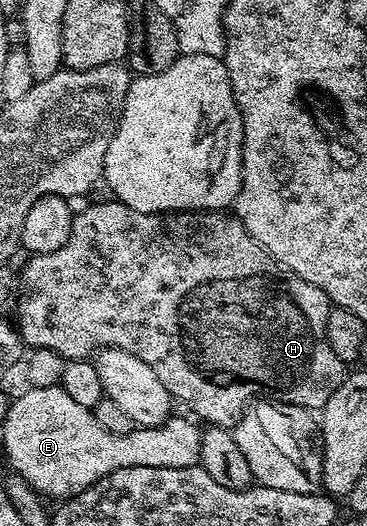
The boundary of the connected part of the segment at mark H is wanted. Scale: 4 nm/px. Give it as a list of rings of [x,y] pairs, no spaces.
[[[110,200],[111,202],[92,201],[80,214],[71,219],[71,231],[69,240],[57,248],[57,252],[48,254],[31,254],[28,262],[21,270],[21,293],[17,298],[17,310],[19,306],[19,322],[17,329],[24,347],[36,350],[37,348],[49,348],[51,352],[57,352],[65,360],[81,358],[98,351],[104,346],[116,346],[133,356],[137,360],[145,360],[153,372],[157,372],[157,380],[165,384],[172,399],[184,402],[190,413],[196,419],[204,418],[207,426],[225,426],[234,428],[241,420],[244,410],[252,400],[270,396],[289,406],[303,406],[312,412],[322,411],[323,406],[333,396],[349,374],[348,363],[341,361],[337,352],[329,348],[325,336],[325,324],[329,312],[333,309],[330,298],[321,292],[313,284],[301,280],[301,276],[283,269],[274,258],[271,258],[249,236],[249,232],[236,218],[234,213],[220,212],[217,210],[180,210],[165,214],[150,214],[149,212],[137,212],[137,208],[129,208],[123,202]]]

